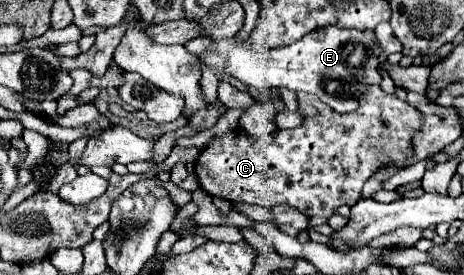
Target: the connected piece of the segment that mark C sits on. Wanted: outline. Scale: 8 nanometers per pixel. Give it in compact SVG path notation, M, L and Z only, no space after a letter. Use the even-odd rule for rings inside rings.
M370 86L370 90L366 90L366 94L362 94L362 102L358 102L358 110L356 112L350 112L350 114L338 114L336 110L330 110L330 106L326 106L324 102L318 102L316 96L312 94L298 94L298 114L302 116L302 124L298 128L290 128L290 130L274 130L272 134L268 136L262 136L262 138L252 138L248 136L244 130L236 128L236 130L228 130L216 138L212 138L208 142L208 146L200 152L198 160L196 160L196 178L198 178L198 184L200 188L210 194L212 198L224 198L224 200L230 200L232 204L258 204L258 206L264 206L264 208L274 208L274 206L280 206L280 204L286 204L286 206L292 206L292 208L298 208L302 214L306 214L308 218L312 216L322 216L322 218L330 218L340 206L354 206L354 202L360 200L360 190L364 186L364 182L380 168L384 166L398 166L398 168L406 168L408 160L414 156L414 144L412 144L412 136L416 132L422 130L422 122L424 122L424 114L410 106L406 100L400 100L396 94L386 94L380 86Z

